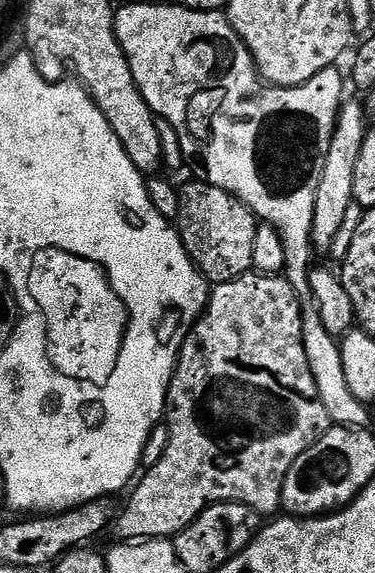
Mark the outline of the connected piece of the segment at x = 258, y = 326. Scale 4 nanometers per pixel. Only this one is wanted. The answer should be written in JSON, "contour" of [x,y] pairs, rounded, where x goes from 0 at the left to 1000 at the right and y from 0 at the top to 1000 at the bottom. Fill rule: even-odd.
{"contour":[[[675,471],[619,492],[568,497],[560,524],[549,539],[507,574],[496,595],[475,620],[475,637],[453,661],[453,679],[443,689],[443,723],[437,745],[448,750],[448,778],[437,785],[437,799],[416,806],[416,813],[387,818],[384,829],[355,846],[357,860],[336,880],[336,894],[317,892],[299,916],[299,928],[325,946],[373,942],[427,942],[461,939],[488,928],[544,888],[565,880],[621,876],[659,880],[680,887],[691,897],[744,892],[752,887],[752,850],[763,839],[768,820],[779,820],[779,806],[811,792],[827,780],[885,745],[875,729],[875,716],[864,716],[864,702],[853,702],[853,688],[843,681],[843,660],[832,660],[832,646],[821,639],[821,618],[811,618],[811,590],[805,588],[805,536],[795,515],[779,497],[752,478],[701,478]]]}

